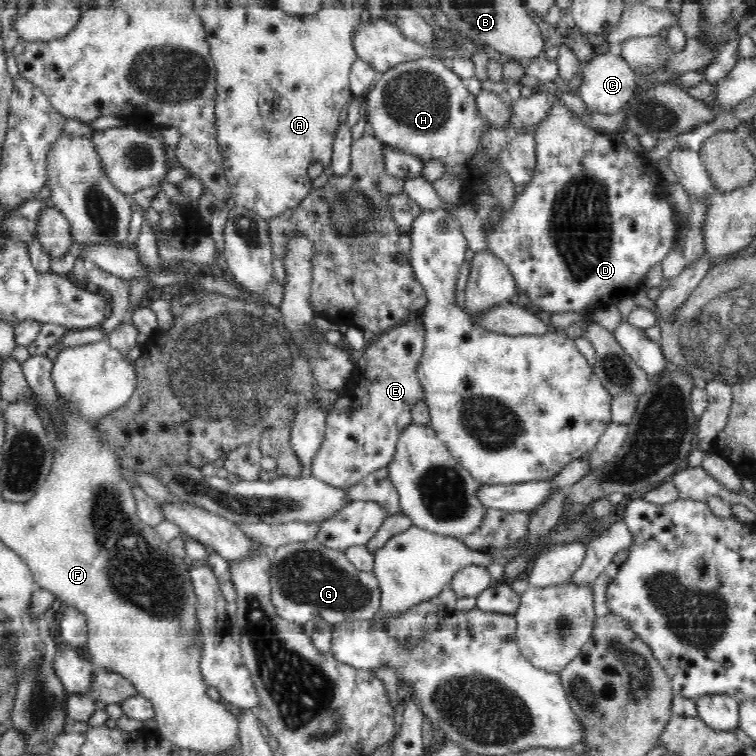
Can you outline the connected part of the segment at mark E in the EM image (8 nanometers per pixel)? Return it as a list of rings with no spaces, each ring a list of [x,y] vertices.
[[[422,319],[409,320],[394,329],[388,329],[386,334],[380,334],[367,344],[355,360],[355,368],[347,386],[339,391],[335,405],[327,411],[327,426],[325,438],[320,450],[312,459],[313,477],[334,487],[352,487],[359,484],[368,474],[380,468],[387,468],[396,454],[398,438],[402,432],[413,423],[410,410],[424,398],[423,385],[418,377],[418,366],[422,360],[426,345],[426,332]]]

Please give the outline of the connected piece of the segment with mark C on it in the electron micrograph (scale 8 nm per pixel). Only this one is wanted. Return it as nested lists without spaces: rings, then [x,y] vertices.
[[[611,51],[597,54],[582,67],[584,84],[579,88],[579,97],[584,104],[594,113],[616,114],[631,100],[637,88],[638,77],[626,61],[621,60],[621,55],[612,54]]]

